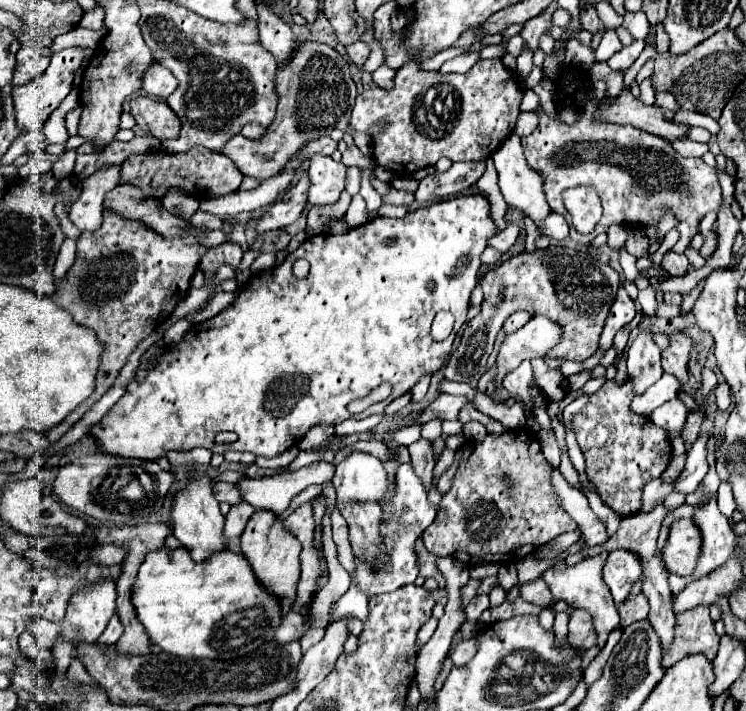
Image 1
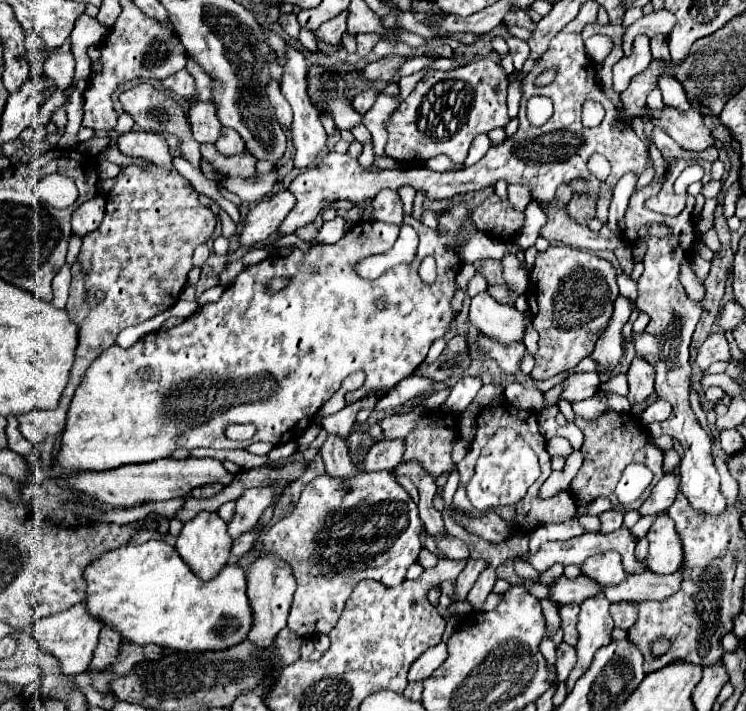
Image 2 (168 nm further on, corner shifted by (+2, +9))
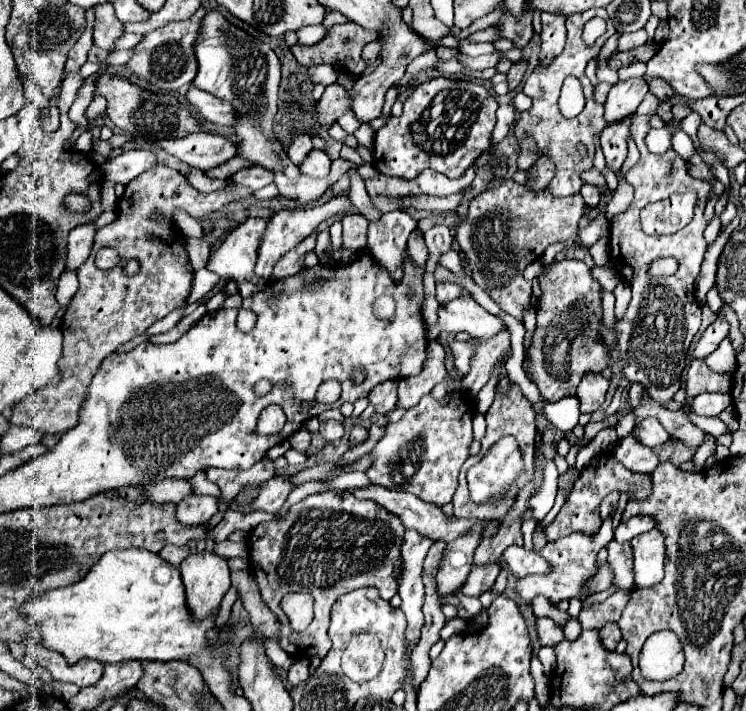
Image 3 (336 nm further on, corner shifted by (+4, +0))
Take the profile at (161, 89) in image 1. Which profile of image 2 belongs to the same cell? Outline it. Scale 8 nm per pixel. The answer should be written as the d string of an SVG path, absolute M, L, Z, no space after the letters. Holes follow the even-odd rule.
M180 70L178 74L168 76L168 78L160 80L160 82L162 82L162 86L164 86L168 92L172 92L172 94L184 98L184 100L192 100L192 98L196 96L194 78L192 78L186 70Z

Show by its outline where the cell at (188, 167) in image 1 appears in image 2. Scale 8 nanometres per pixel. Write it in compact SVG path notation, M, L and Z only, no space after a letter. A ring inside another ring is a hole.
M200 144L200 154L202 158L206 158L220 176L224 178L250 178L254 176L254 166L256 160L250 154L236 154L236 156L222 156L214 144Z

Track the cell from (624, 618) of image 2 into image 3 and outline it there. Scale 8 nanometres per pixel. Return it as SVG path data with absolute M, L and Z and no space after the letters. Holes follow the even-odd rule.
M608 623L606 627L602 627L602 629L598 631L598 635L600 635L602 647L604 647L604 649L608 649L608 651L614 651L614 649L616 649L616 645L618 645L618 641L622 639L620 629L618 629L618 625L616 625L616 623Z

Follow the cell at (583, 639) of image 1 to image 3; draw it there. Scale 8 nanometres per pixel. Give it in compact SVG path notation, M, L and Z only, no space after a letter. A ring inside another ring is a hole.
M538 617L536 619L536 631L538 631L538 641L540 641L542 647L554 647L558 641L564 639L562 627L558 627L548 617Z

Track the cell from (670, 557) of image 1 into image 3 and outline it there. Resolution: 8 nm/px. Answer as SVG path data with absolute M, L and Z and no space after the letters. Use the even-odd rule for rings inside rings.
M658 529L638 535L630 541L634 555L634 581L636 587L652 587L664 579L664 537Z

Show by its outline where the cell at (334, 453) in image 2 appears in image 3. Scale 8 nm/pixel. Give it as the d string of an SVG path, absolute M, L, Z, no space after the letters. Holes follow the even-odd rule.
M326 421L326 423L320 423L320 435L326 439L326 441L336 441L340 439L344 433L344 427L336 421Z

